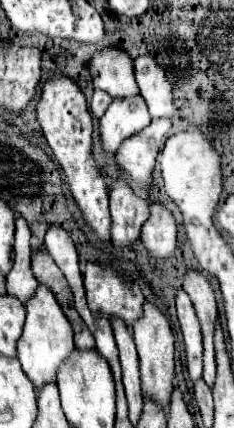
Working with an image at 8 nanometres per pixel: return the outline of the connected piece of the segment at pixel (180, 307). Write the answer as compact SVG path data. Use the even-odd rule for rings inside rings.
M184 290L176 294L176 312L180 320L180 330L184 336L184 346L186 346L188 376L192 384L196 384L202 378L202 334L200 334L200 324L192 308L192 302Z

